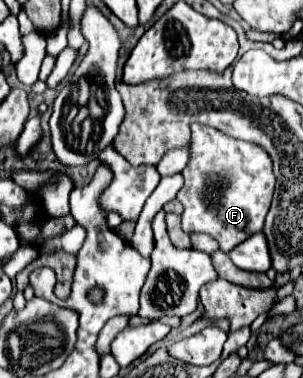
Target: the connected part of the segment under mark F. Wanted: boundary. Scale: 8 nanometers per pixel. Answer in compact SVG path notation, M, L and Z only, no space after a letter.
M191 124L191 132L191 160L183 170L185 186L177 194L185 208L181 226L185 232L211 234L229 252L263 228L275 188L273 164L261 146L229 138L211 126Z

